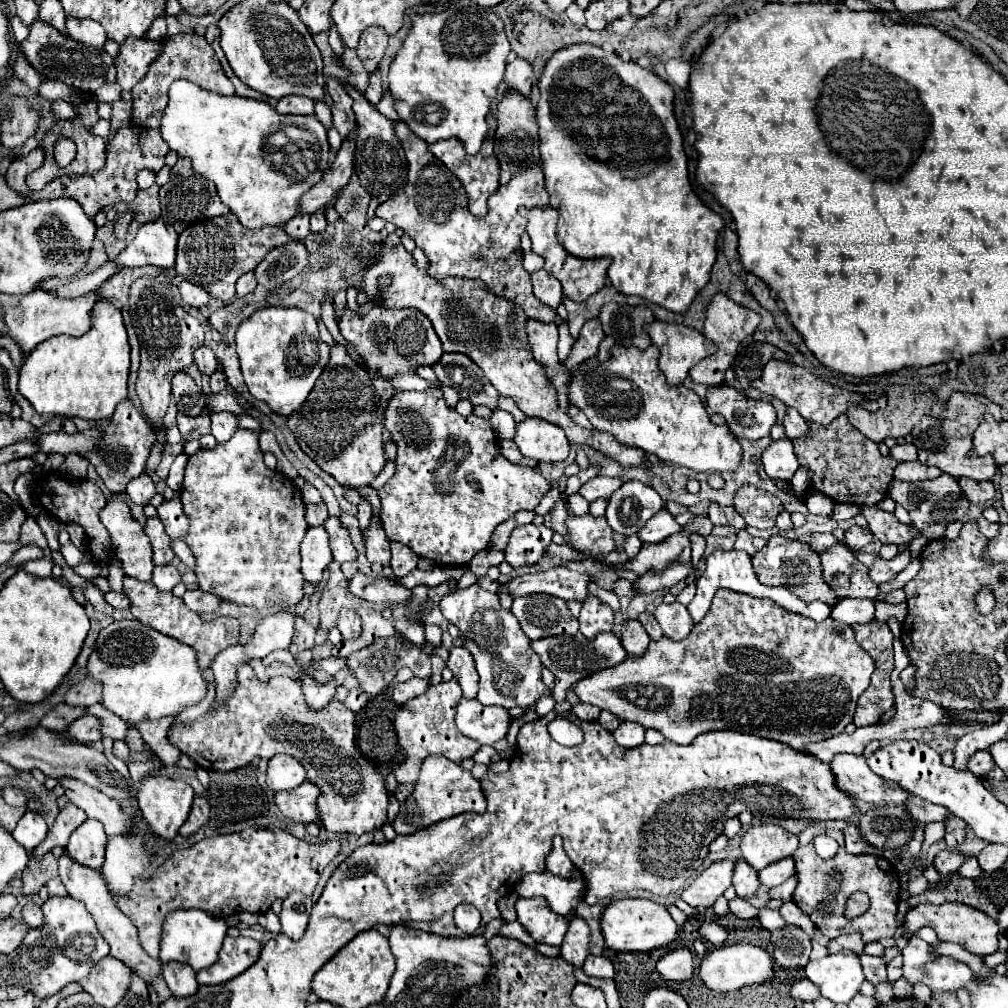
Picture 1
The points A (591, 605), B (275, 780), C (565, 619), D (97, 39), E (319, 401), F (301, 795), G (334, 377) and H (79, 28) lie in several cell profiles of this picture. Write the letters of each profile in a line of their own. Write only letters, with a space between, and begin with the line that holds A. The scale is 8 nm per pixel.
A
B
C
D H
E G
F

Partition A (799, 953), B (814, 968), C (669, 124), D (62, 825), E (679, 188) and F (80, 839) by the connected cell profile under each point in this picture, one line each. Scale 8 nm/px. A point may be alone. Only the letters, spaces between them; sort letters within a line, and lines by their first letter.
A
B
C E
D
F

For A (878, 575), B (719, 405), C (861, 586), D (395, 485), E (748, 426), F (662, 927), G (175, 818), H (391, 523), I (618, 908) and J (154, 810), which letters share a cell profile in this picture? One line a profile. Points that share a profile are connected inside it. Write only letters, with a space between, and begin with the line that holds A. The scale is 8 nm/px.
A
B E
C
D H
F I
G J

